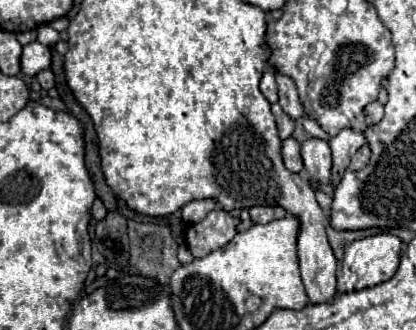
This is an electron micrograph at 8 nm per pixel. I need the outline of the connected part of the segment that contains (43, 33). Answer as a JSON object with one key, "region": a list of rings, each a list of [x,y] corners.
{"region":[[[49,24],[40,26],[37,29],[37,40],[47,46],[51,46],[60,40],[60,34]]]}

